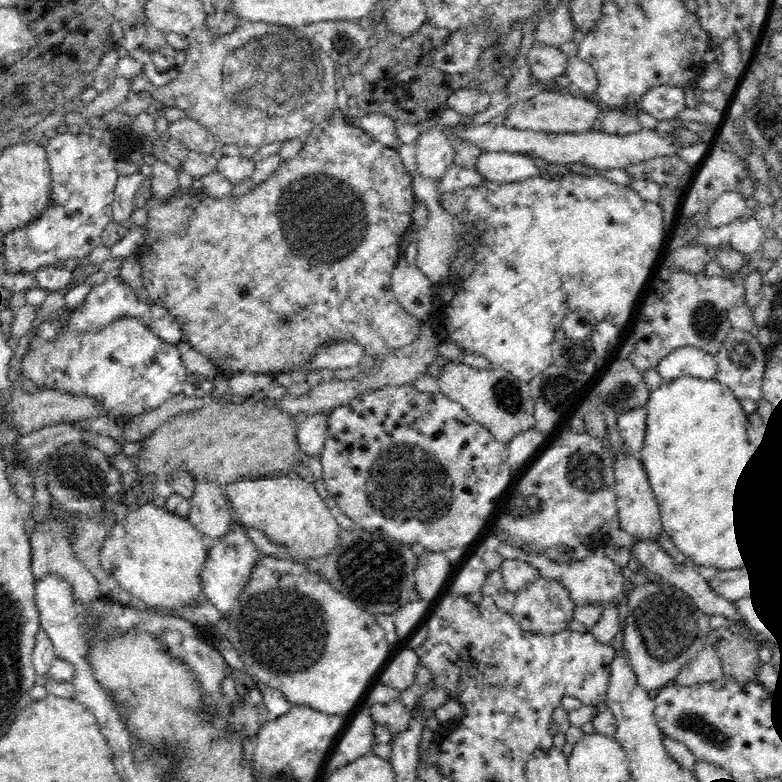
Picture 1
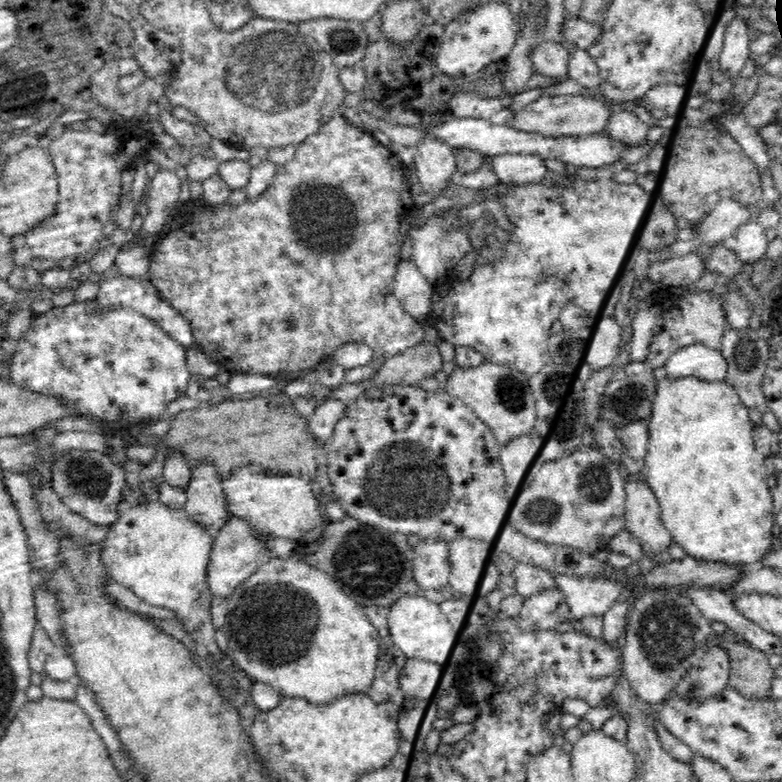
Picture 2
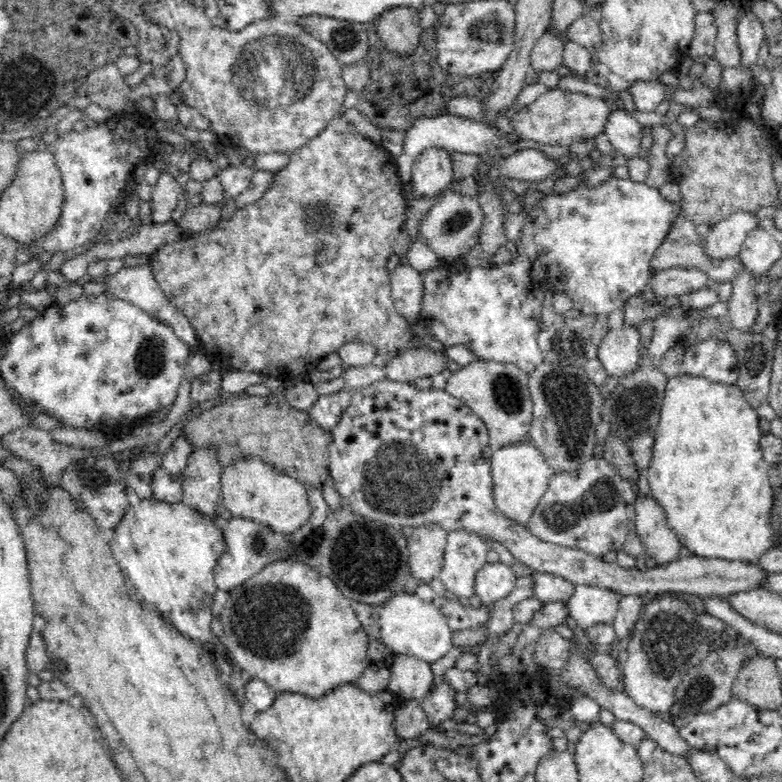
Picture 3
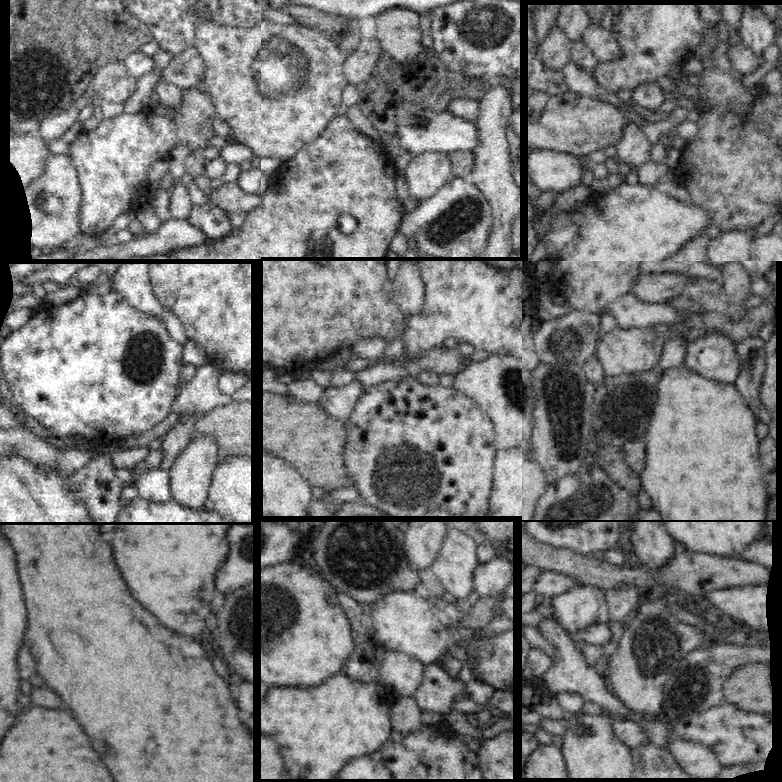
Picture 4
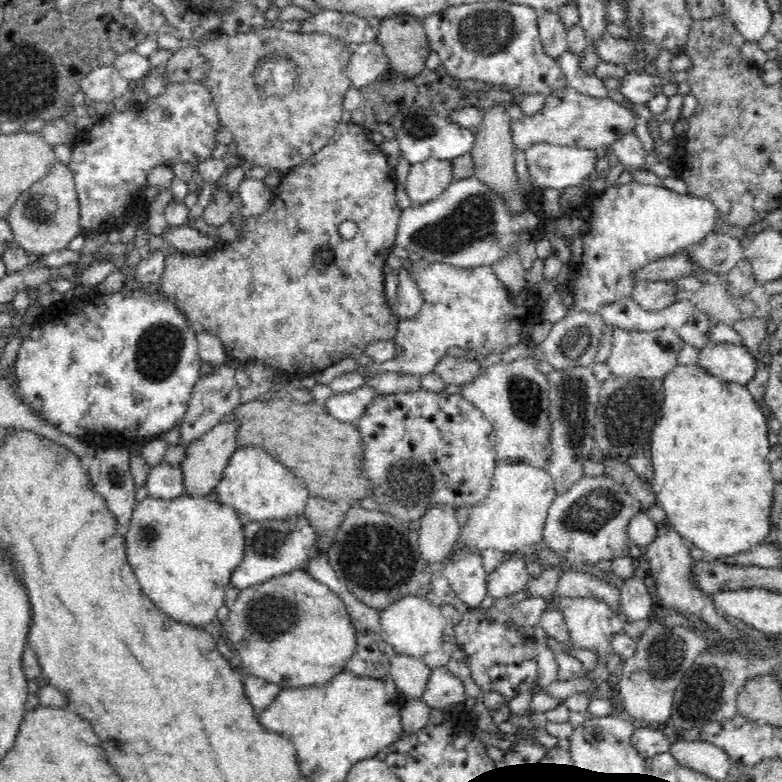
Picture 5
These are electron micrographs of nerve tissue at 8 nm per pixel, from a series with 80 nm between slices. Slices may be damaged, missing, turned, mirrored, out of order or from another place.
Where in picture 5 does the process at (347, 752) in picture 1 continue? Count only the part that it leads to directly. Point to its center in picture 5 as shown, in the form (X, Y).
(349, 718)

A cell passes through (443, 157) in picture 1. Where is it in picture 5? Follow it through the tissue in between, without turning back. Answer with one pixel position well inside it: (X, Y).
(426, 180)

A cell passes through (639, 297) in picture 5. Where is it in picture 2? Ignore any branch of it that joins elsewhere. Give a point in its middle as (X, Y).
(683, 271)

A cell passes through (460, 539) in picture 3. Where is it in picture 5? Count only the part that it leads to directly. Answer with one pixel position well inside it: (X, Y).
(465, 574)

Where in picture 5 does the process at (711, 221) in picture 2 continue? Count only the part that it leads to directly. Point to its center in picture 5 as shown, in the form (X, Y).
(718, 254)

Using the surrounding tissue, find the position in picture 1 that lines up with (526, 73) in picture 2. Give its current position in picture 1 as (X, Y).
(524, 72)

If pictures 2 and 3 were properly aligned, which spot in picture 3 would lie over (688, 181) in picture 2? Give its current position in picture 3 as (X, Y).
(700, 186)

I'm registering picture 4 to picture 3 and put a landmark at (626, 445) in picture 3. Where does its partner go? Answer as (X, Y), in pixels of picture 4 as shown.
(620, 443)

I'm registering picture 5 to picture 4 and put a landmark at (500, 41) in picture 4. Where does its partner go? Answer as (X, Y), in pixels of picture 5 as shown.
(502, 45)

